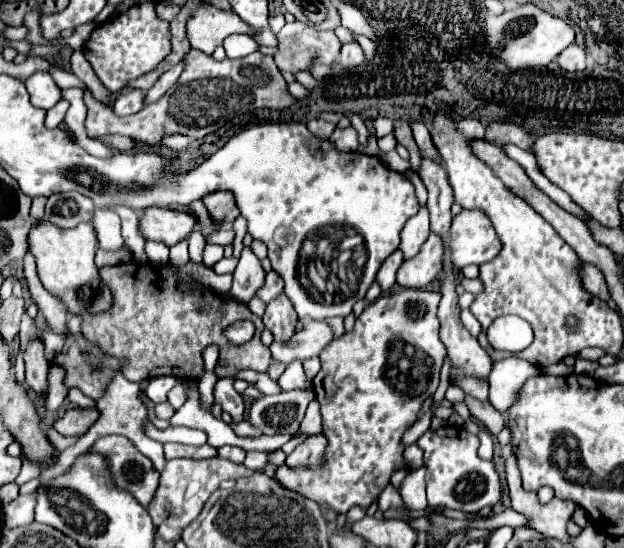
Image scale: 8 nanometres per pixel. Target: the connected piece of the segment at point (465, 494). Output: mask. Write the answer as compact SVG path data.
M443 426L439 430L429 430L417 440L419 448L425 452L427 464L427 504L429 508L447 506L461 510L465 514L479 512L485 506L495 506L501 498L501 484L493 462L481 460L477 456L479 438L469 434L465 428Z

